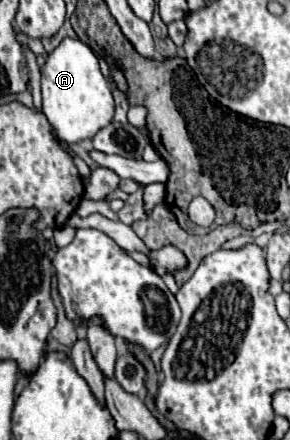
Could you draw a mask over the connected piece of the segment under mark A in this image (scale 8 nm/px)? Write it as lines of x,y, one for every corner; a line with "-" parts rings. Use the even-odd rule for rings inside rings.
65,38
49,56
41,70
41,92
43,92
43,114
47,116
57,138
75,144
91,140
101,128
113,120
115,102
111,96
109,82
99,70
99,62
91,48
75,38

